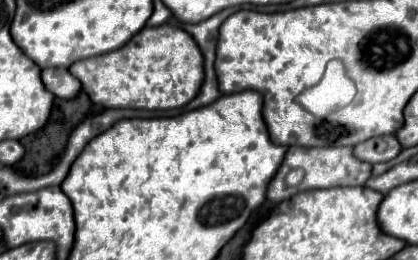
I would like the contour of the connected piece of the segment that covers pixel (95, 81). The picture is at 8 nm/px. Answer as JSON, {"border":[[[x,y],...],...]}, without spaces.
{"border":[[[145,26],[123,48],[79,60],[69,72],[83,84],[83,92],[93,104],[103,108],[171,110],[185,106],[197,96],[203,82],[203,58],[195,40],[179,26]]]}

